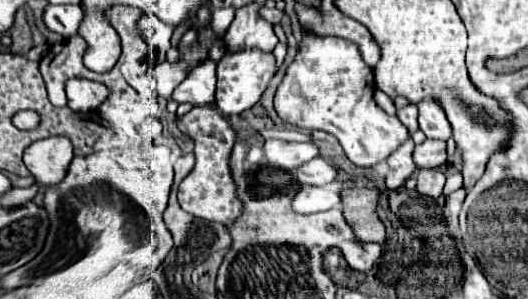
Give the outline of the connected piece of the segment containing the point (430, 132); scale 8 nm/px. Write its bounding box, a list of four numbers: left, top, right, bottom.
[419,101,451,141]

